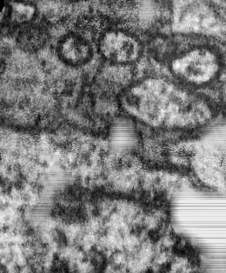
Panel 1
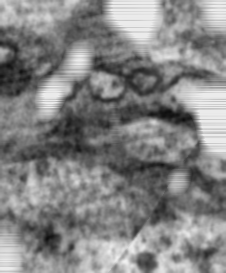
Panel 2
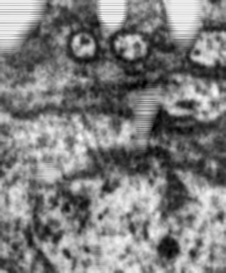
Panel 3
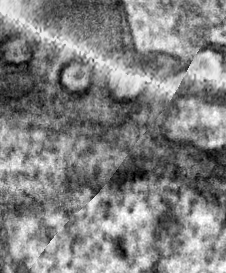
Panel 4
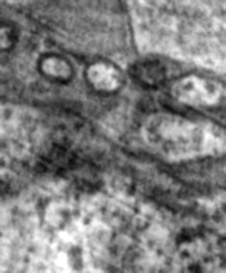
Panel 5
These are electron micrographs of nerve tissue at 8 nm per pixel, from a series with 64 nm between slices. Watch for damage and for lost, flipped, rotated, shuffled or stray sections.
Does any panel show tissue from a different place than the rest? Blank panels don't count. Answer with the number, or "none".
none

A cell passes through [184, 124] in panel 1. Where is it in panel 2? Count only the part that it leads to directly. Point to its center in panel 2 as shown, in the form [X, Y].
[151, 139]

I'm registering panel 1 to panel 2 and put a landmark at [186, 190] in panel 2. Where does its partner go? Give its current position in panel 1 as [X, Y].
[178, 185]

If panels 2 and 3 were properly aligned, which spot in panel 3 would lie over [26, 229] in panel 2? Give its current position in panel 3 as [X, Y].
[59, 196]

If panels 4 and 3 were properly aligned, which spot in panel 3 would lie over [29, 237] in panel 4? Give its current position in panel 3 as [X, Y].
[53, 203]

